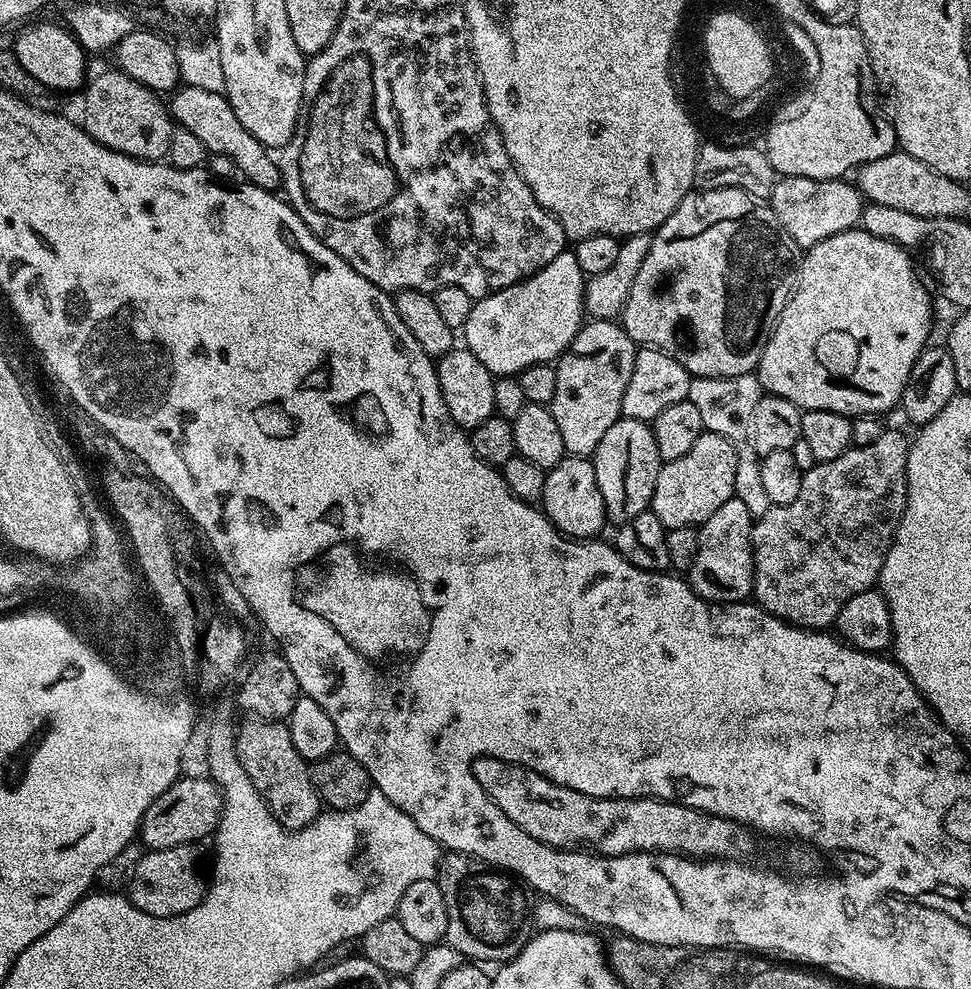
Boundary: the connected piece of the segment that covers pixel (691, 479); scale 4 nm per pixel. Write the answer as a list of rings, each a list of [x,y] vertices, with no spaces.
[[[705,431],[698,438],[698,442],[694,442],[694,446],[690,446],[690,451],[682,454],[682,458],[674,458],[661,463],[658,482],[654,482],[654,498],[650,510],[656,515],[658,522],[662,522],[664,529],[704,524],[706,518],[710,518],[710,514],[714,514],[714,510],[719,510],[727,500],[733,499],[735,460],[734,444],[726,437]]]

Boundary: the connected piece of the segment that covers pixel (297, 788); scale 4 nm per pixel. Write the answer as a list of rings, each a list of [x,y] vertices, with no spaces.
[[[248,718],[245,721],[244,725],[242,723],[239,725],[234,743],[238,758],[242,762],[242,770],[246,770],[246,774],[250,774],[250,782],[254,782],[254,790],[260,792],[266,806],[283,828],[295,830],[304,828],[310,822],[314,822],[322,811],[322,801],[314,790],[309,761],[304,760],[302,754],[298,754],[298,750],[294,746],[291,727],[279,720]]]

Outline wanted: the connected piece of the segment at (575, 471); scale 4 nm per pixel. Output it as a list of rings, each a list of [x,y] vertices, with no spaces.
[[[565,455],[553,468],[545,471],[544,489],[539,503],[561,536],[573,540],[599,537],[606,525],[602,490],[598,490],[598,478],[594,478],[594,466],[591,459],[583,456]]]

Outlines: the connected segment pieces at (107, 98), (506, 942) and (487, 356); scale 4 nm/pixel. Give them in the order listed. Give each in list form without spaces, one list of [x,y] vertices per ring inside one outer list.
[[[119,70],[111,71],[100,72],[93,80],[91,77],[83,89],[83,128],[110,150],[118,150],[136,160],[163,161],[170,150],[170,134],[174,127],[165,101],[163,104],[157,93],[133,76]]]
[[[448,852],[441,859],[438,883],[446,898],[446,943],[472,962],[515,960],[534,935],[533,897],[512,873],[492,867],[484,860],[461,852]]]
[[[566,250],[554,258],[542,270],[532,276],[527,276],[514,286],[506,286],[494,294],[484,296],[473,303],[470,318],[466,318],[462,329],[463,343],[492,372],[493,377],[516,376],[533,364],[547,364],[555,361],[563,352],[568,351],[568,344],[576,337],[580,325],[585,323],[584,311],[584,281],[586,277],[582,266],[578,266],[575,251]]]

